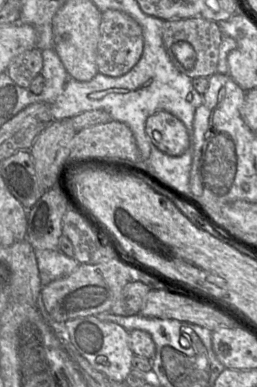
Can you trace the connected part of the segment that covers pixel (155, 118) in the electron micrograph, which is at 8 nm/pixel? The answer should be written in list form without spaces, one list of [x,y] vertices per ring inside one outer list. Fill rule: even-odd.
[[[157,111],[146,120],[145,132],[157,149],[169,156],[180,156],[189,147],[184,123],[167,111]]]

